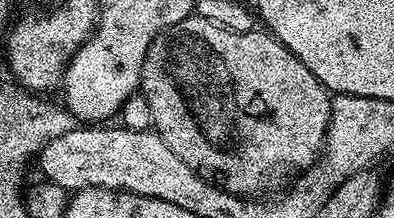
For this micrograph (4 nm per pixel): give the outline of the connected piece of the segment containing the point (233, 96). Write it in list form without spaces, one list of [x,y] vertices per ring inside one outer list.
[[[190,16],[179,20],[171,28],[161,31],[155,36],[151,48],[147,48],[147,56],[143,60],[141,69],[141,84],[139,94],[145,98],[150,105],[150,116],[152,118],[152,129],[156,130],[159,137],[183,160],[183,164],[196,170],[203,178],[208,178],[210,182],[216,184],[220,189],[229,194],[239,194],[242,196],[261,196],[264,190],[280,191],[285,181],[289,177],[300,175],[309,169],[314,162],[322,157],[325,148],[325,133],[329,127],[329,113],[331,112],[331,94],[325,89],[325,85],[319,81],[294,54],[281,43],[278,38],[261,28],[248,30],[245,34],[231,32],[219,24],[215,24],[206,18]]]

